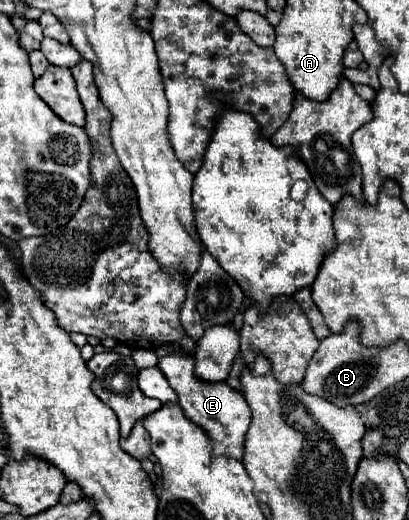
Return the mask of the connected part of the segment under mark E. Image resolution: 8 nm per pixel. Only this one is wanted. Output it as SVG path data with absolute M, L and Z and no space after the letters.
M170 352L158 360L158 368L168 378L170 386L178 394L178 402L184 414L202 426L216 442L216 454L226 454L242 460L244 434L248 430L248 404L240 398L240 392L230 388L226 382L202 382L194 374L194 356L188 352Z

